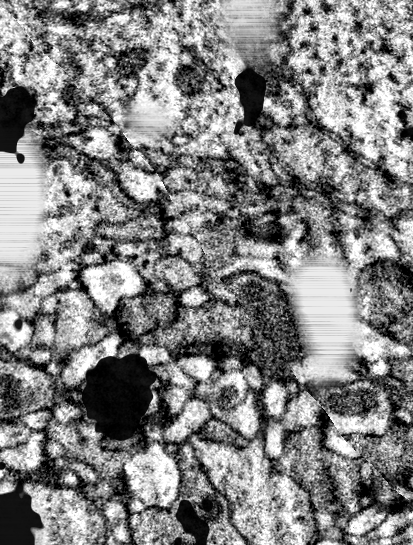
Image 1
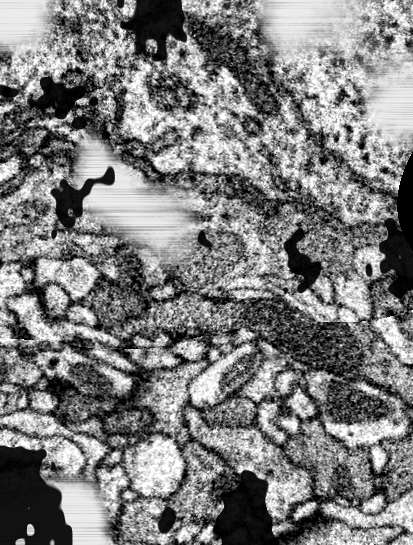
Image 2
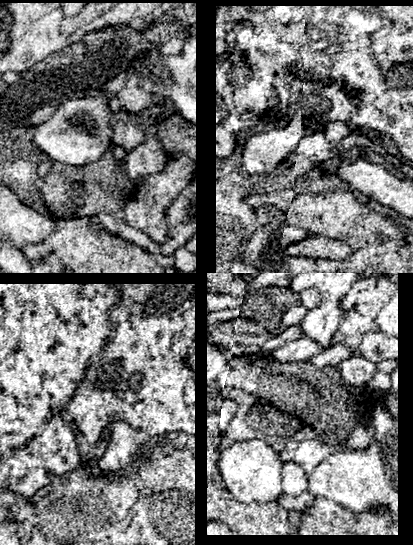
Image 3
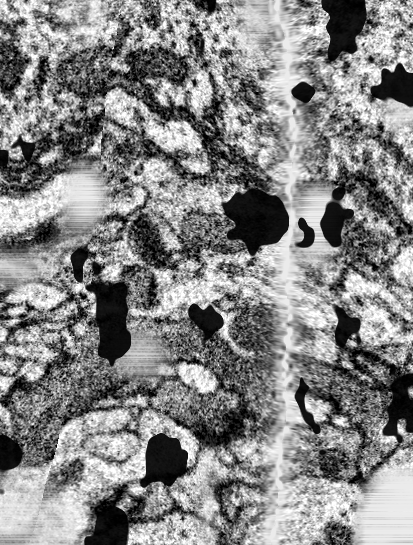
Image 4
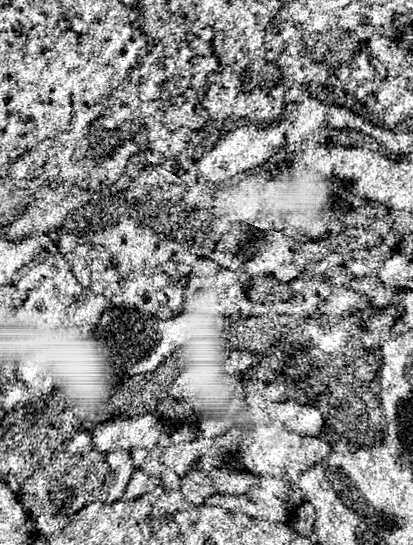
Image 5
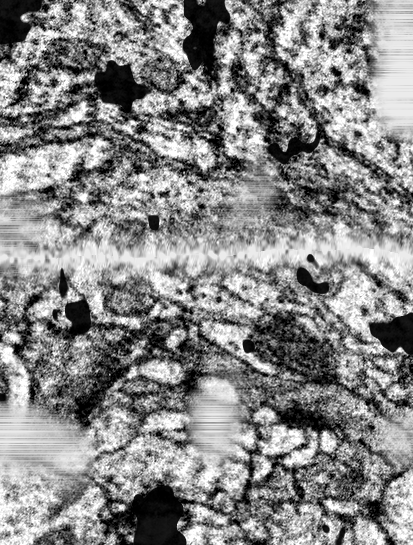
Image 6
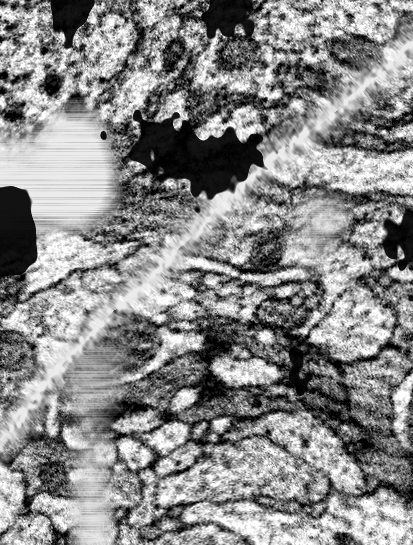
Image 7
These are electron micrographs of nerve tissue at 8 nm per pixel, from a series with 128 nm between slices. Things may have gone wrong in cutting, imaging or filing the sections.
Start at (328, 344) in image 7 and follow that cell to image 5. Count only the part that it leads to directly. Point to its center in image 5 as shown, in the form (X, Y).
(343, 300)

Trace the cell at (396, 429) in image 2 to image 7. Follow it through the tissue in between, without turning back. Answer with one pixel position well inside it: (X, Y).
(130, 449)

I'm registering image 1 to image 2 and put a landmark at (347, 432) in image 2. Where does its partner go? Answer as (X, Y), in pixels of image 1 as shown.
(333, 448)

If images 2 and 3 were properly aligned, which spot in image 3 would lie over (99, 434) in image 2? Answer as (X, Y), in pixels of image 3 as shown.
(306, 442)

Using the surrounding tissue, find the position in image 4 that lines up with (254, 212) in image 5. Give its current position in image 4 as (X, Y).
(168, 193)

